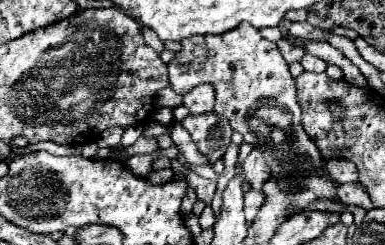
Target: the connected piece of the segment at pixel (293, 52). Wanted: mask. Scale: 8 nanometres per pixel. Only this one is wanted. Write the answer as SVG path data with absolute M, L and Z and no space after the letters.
M279 40L279 42L277 42L277 48L279 48L279 52L283 54L283 58L285 58L287 64L299 62L299 60L303 58L303 54L305 54L305 50L303 50L301 46L291 44L289 40Z

